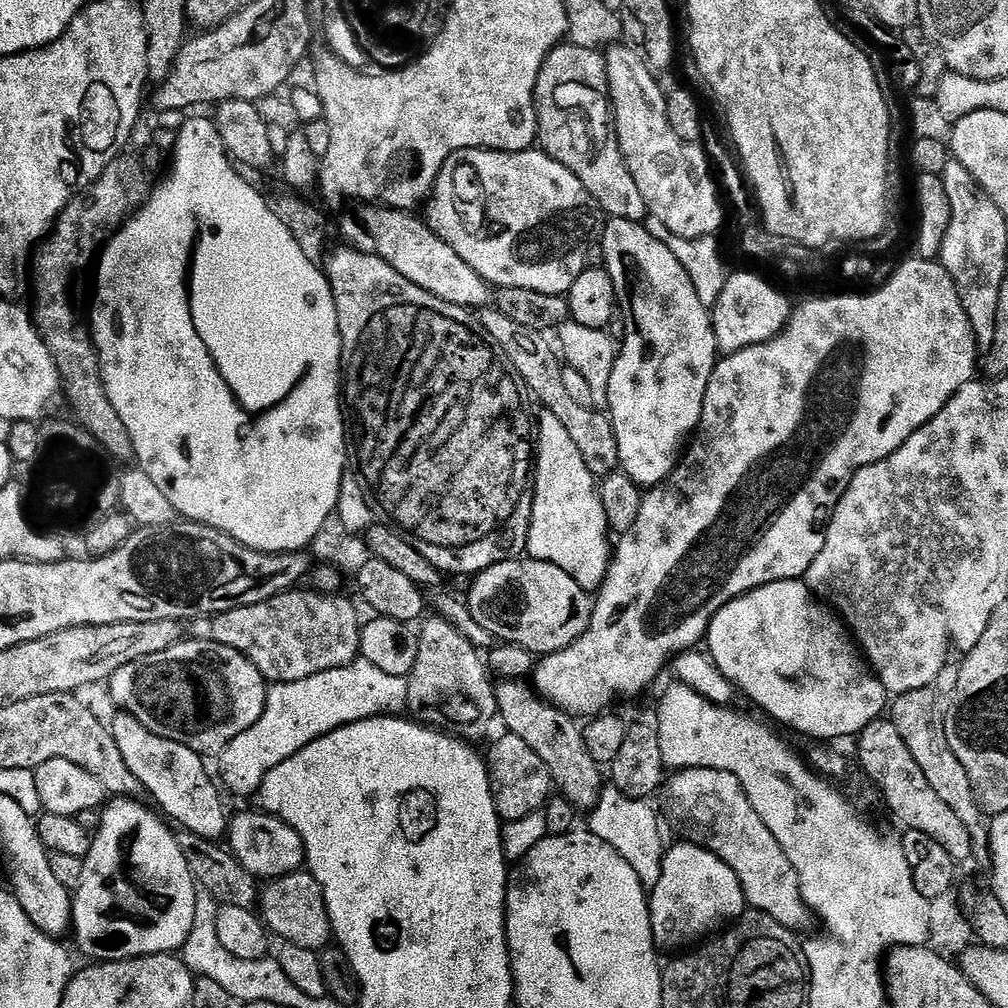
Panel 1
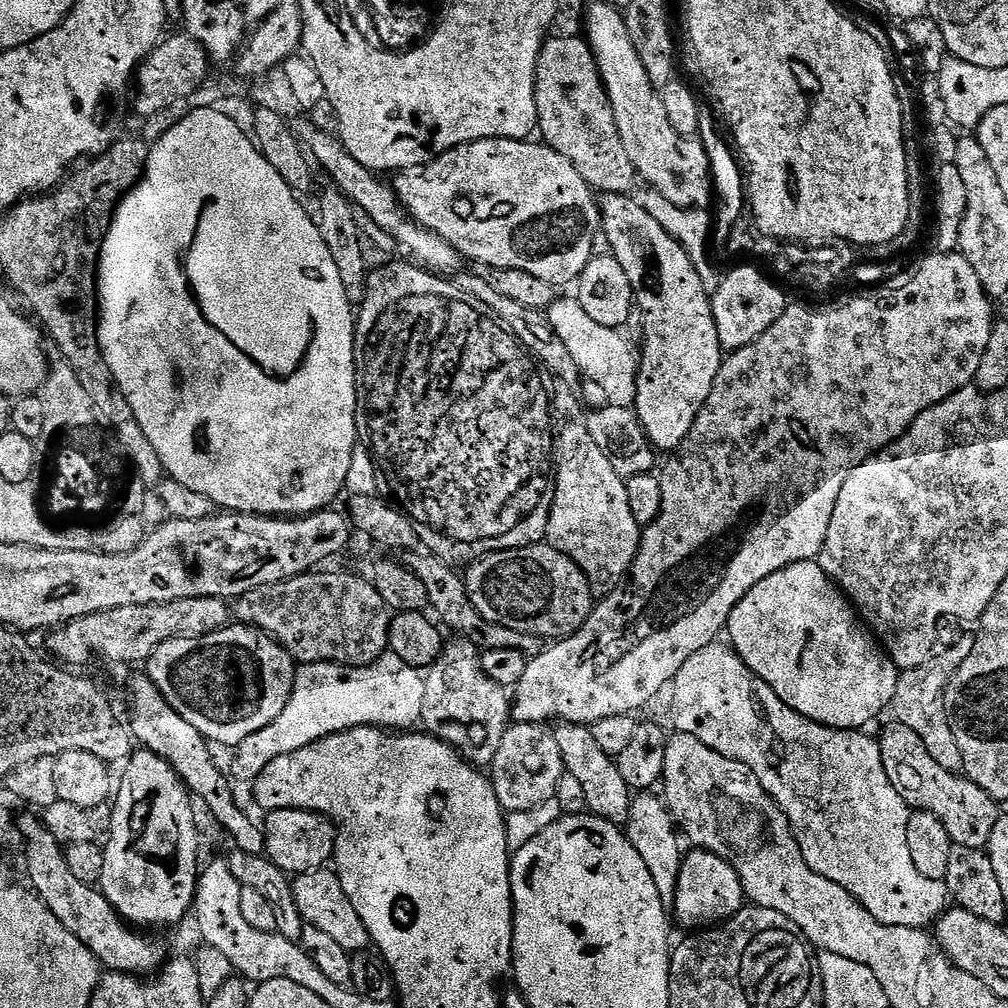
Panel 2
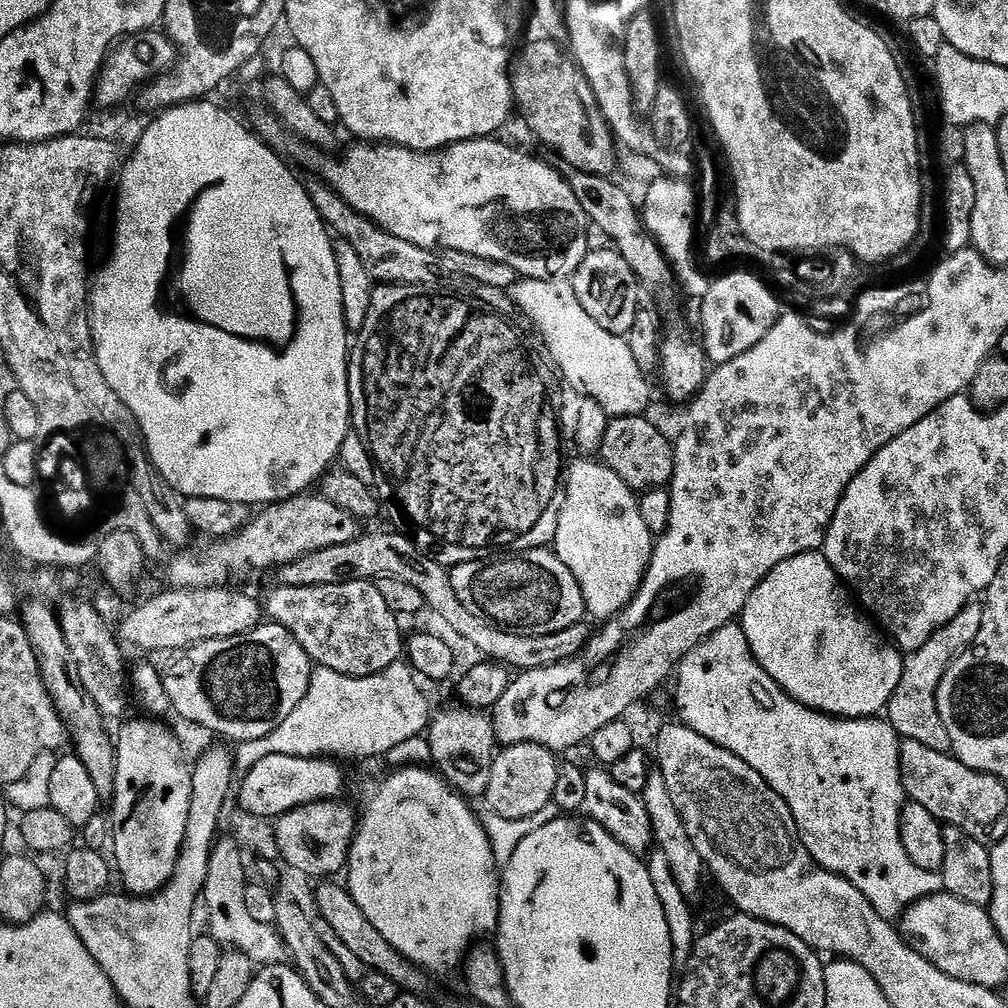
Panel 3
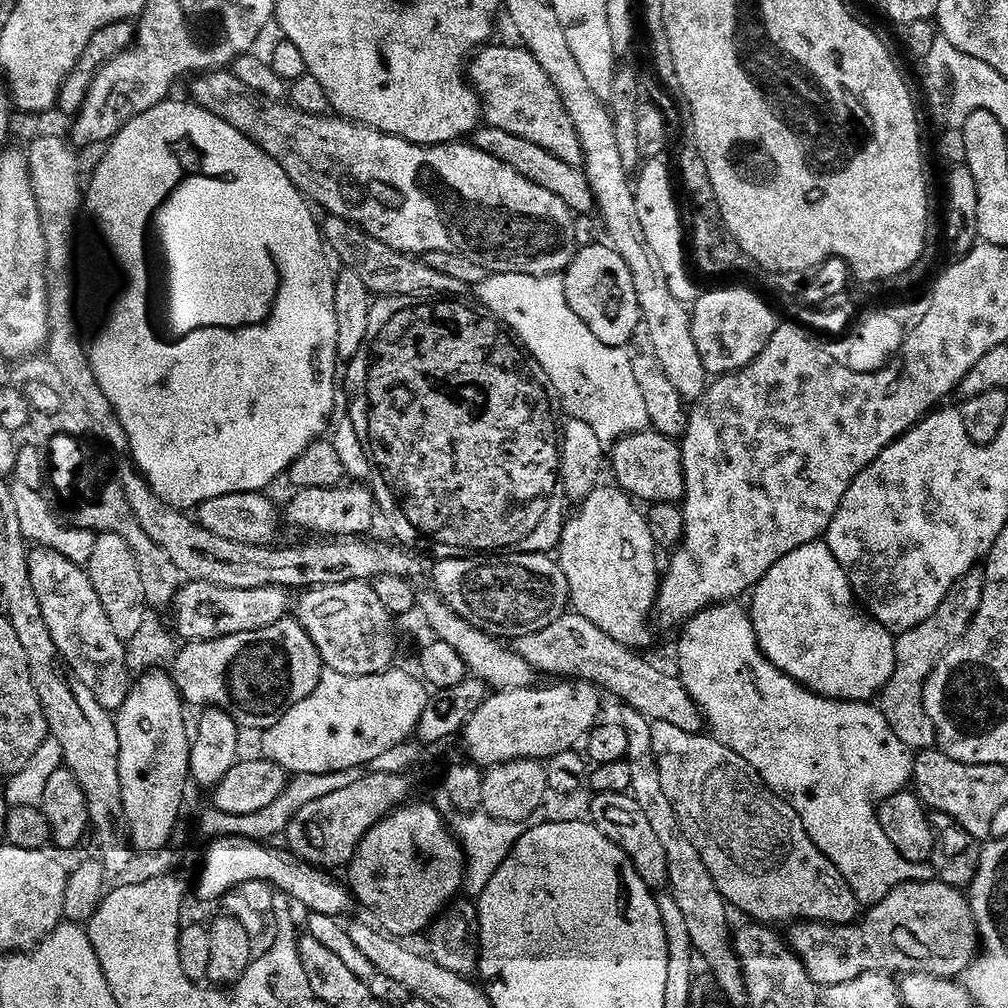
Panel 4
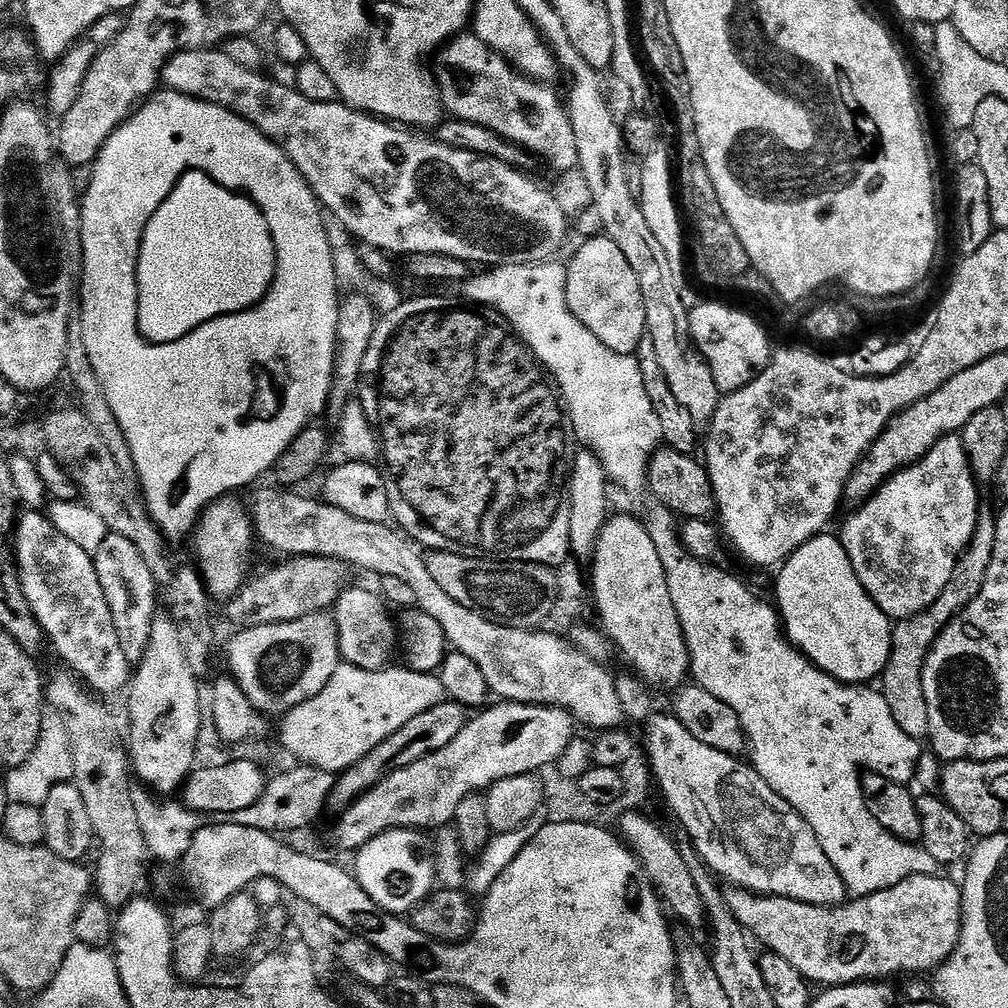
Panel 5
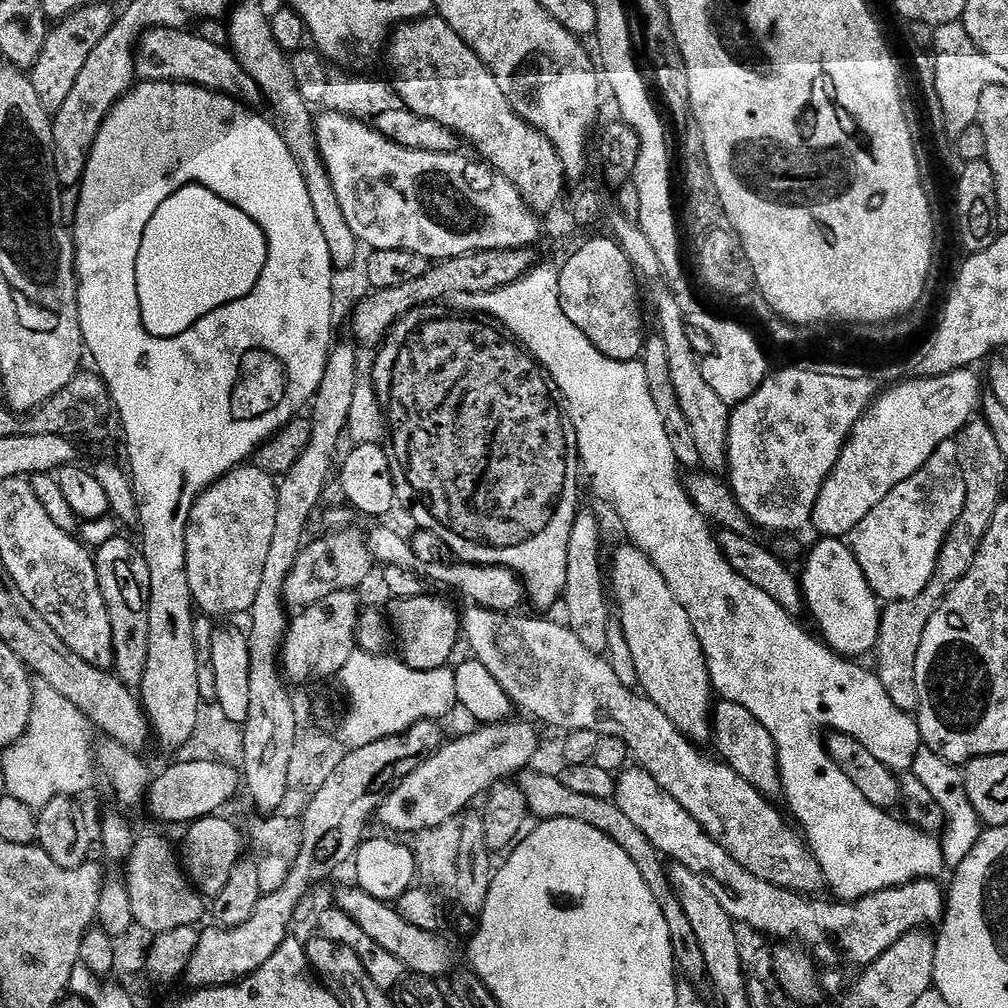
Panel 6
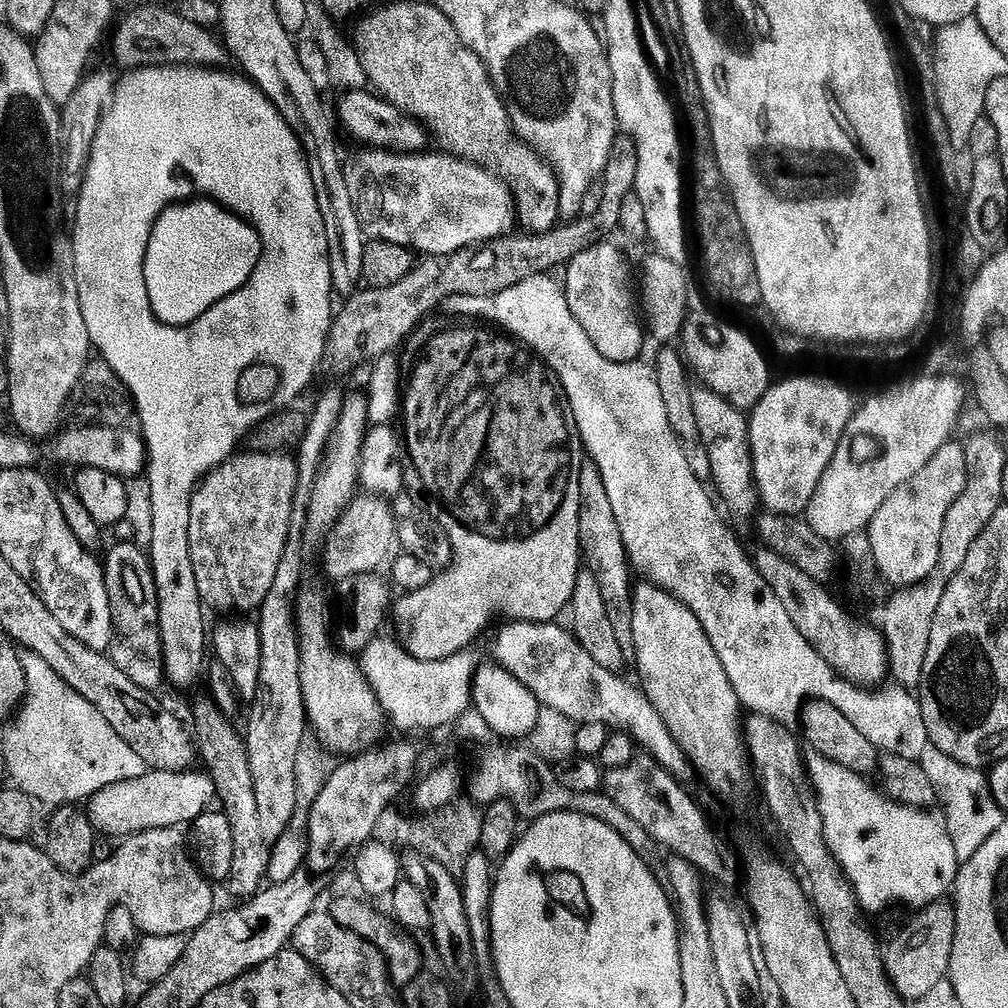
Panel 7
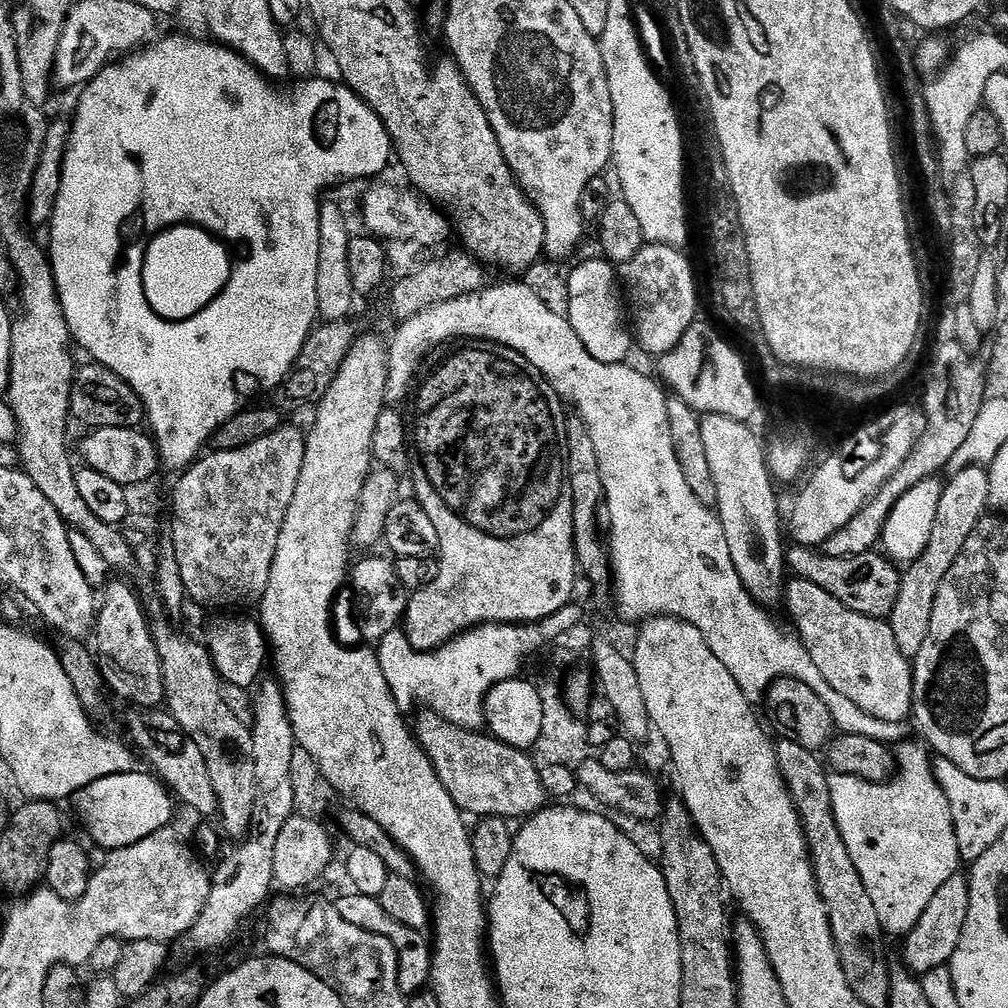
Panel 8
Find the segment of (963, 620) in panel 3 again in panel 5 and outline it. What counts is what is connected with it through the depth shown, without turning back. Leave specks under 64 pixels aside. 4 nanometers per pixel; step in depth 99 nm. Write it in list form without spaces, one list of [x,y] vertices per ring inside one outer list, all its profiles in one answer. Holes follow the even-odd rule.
[[[981,515],[972,535],[972,542],[958,561],[954,573],[955,582],[948,583],[930,607],[916,616],[901,619],[892,629],[892,653],[888,658],[888,665],[884,667],[882,691],[886,706],[890,706],[890,714],[894,714],[894,722],[898,722],[898,726],[902,726],[902,730],[906,730],[910,738],[923,741],[930,730],[930,716],[926,710],[926,694],[922,686],[924,660],[932,644],[940,636],[940,631],[978,594],[979,584],[984,580],[990,564],[995,533],[995,519],[991,515]]]

